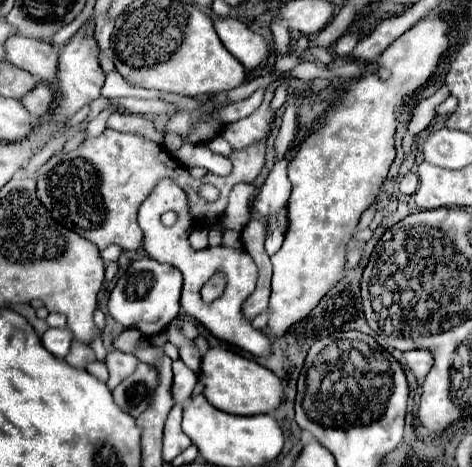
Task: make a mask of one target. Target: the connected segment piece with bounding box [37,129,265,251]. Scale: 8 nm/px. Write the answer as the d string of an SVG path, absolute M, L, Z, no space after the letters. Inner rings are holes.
M105 129L99 137L83 141L75 151L55 153L45 165L37 169L37 199L45 209L51 211L53 219L57 219L59 223L67 223L67 229L89 239L99 249L115 243L125 251L133 251L141 247L143 241L143 233L139 231L135 219L137 209L161 179L173 179L187 193L191 215L195 221L221 217L233 185L251 183L259 175L265 163L265 139L245 149L235 149L229 159L233 163L231 175L218 176L212 173L212 178L197 181L189 175L187 167L177 163L169 153L165 153L159 143L141 139L139 135ZM207 183L215 185L221 191L219 199L213 203L205 201L199 195L199 189Z

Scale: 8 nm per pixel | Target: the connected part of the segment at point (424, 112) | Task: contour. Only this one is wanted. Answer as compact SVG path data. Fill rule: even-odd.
M443 85L435 95L431 95L429 99L419 101L419 105L415 107L415 113L413 113L413 117L411 117L407 129L409 129L413 135L425 131L425 129L433 123L433 119L437 117L437 111L435 111L437 105L443 103L447 97L449 97L449 89Z

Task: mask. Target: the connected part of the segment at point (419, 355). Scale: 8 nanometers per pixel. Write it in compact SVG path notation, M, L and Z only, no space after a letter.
M427 349L407 351L405 353L405 361L407 361L407 367L411 369L411 373L417 379L423 379L429 373L429 369L433 367L433 355Z

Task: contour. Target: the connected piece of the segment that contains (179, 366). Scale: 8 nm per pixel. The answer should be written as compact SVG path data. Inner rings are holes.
M181 359L173 361L173 399L175 403L185 403L197 385L197 373L191 371Z

